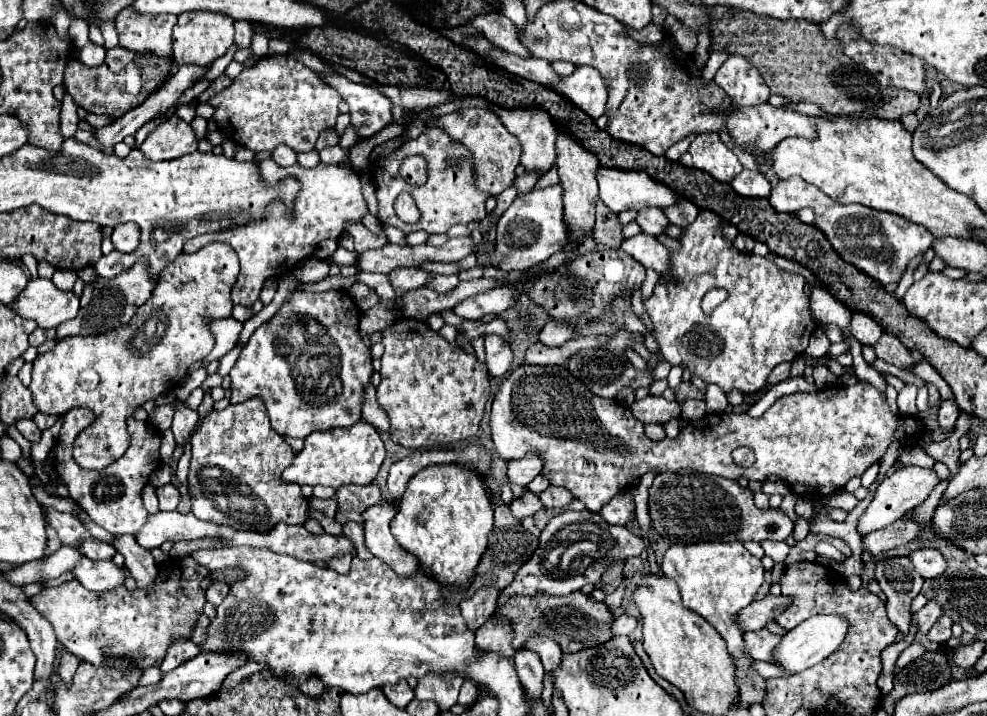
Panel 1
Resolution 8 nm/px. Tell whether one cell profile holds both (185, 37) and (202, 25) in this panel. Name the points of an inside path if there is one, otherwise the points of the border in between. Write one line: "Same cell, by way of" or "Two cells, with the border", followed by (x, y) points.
Same cell, by way of (196, 37)

